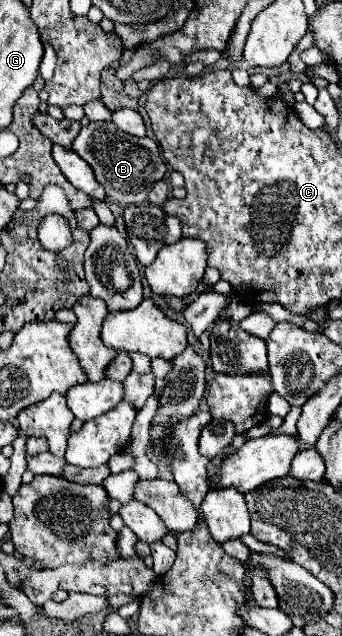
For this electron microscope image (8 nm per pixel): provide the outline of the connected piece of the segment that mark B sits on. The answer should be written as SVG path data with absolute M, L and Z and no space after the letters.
M90 122L84 126L72 142L72 150L90 164L96 180L104 186L106 196L122 204L144 204L152 184L162 180L166 174L166 162L160 158L156 140L148 136L130 136L118 130L112 122Z

